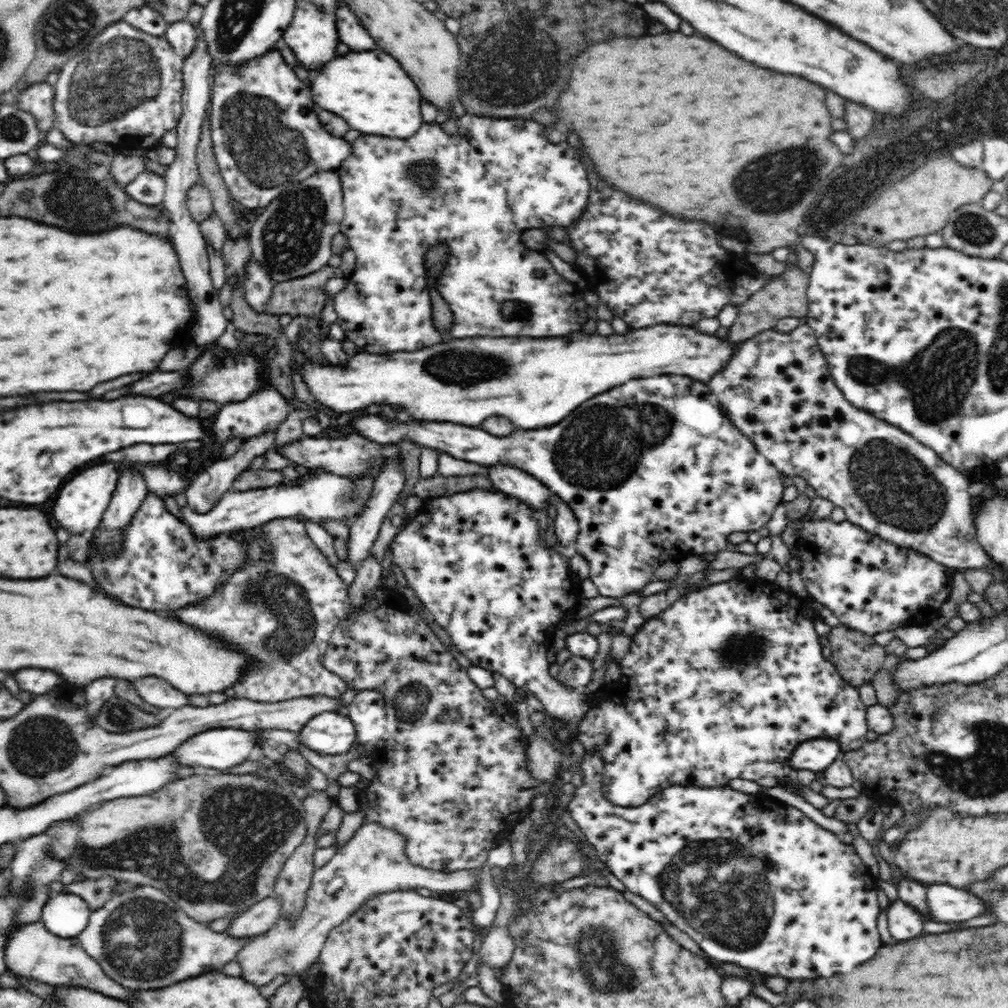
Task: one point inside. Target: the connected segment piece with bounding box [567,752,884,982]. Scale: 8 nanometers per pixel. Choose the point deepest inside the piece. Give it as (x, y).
(780, 894)

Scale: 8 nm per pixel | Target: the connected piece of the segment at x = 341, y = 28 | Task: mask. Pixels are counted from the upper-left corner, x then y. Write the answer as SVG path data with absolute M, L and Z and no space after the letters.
M344 2L340 4L342 10L336 10L336 28L338 28L338 36L344 44L348 44L352 50L374 50L376 42L370 38L370 34L362 28L362 24L358 22L358 18L354 14L350 14L350 10L344 6Z

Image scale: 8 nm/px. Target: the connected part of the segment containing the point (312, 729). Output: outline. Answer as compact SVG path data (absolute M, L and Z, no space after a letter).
M345 713L318 714L297 734L304 745L320 754L348 752L356 743L354 723Z

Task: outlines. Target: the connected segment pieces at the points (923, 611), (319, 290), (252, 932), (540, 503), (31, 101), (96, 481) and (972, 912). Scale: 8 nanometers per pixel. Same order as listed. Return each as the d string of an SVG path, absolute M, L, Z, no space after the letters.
M803 516L800 524L800 535L794 547L802 562L799 573L809 599L828 607L839 622L848 628L874 636L900 627L931 622L939 616L942 604L951 596L952 576L946 567L912 548L889 543L846 520L834 522L830 517L810 519Z
M327 263L318 272L274 283L265 312L279 316L290 314L293 317L296 315L304 315L308 318L318 317L324 308L326 282L335 276L332 269Z
M268 897L241 912L227 928L226 934L236 938L256 936L257 933L272 928L280 912L283 912L281 903L274 897Z
M485 465L487 478L502 494L516 497L520 502L539 510L548 506L550 491L536 477L518 467Z
M46 81L34 83L18 92L16 97L18 109L34 116L40 135L46 138L55 125L55 87Z
M122 462L92 466L62 486L58 500L54 504L54 518L62 528L68 528L74 535L80 533L87 535L88 530L90 533L96 530L118 484L118 463Z
M933 884L927 888L929 916L934 922L964 922L985 914L987 906L967 889Z

